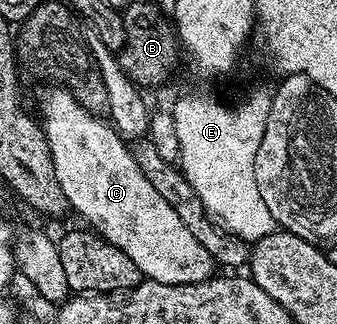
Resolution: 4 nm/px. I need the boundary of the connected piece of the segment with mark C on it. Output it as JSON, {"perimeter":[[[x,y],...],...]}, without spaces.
{"perimeter":[[[49,85],[41,95],[40,122],[45,129],[47,145],[51,149],[51,161],[55,165],[59,187],[63,189],[66,204],[73,207],[86,219],[88,226],[111,245],[123,249],[131,261],[140,269],[146,280],[163,285],[191,285],[205,283],[214,278],[215,262],[194,234],[183,225],[182,218],[168,204],[166,198],[147,181],[136,164],[130,144],[102,116],[93,115],[79,105],[66,87]]]}

